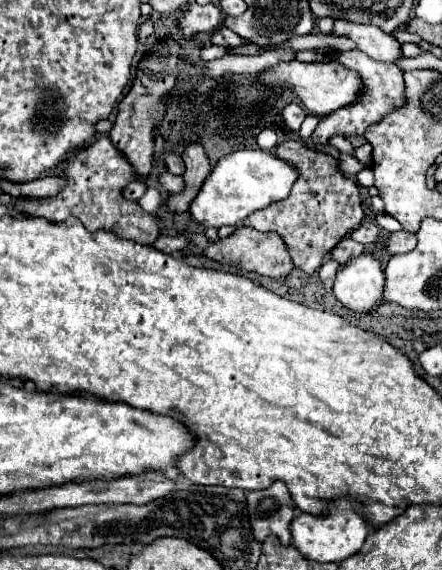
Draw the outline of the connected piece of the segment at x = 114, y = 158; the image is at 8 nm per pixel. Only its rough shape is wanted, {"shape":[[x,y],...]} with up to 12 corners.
{"shape":[[108,135],[66,163],[68,187],[18,201],[28,215],[152,245],[162,217],[128,201],[136,181]]}

